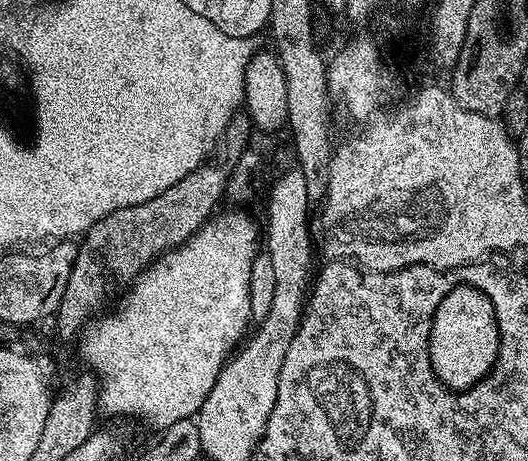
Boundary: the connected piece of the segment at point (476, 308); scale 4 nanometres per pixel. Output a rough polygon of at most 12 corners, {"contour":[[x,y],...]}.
{"contour":[[455,286],[428,337],[432,370],[469,390],[500,357],[490,300]]}

